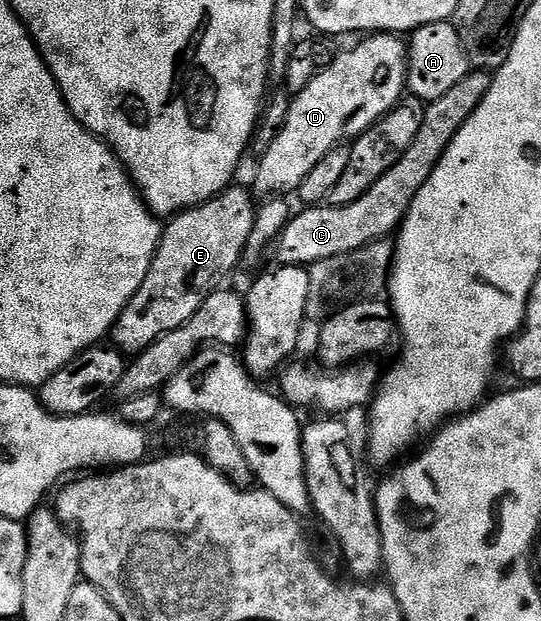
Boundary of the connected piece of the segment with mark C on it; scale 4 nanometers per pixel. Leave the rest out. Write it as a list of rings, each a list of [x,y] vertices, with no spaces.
[[[471,70],[465,78],[461,78],[461,82],[457,82],[457,86],[452,86],[446,94],[441,94],[441,98],[430,101],[425,107],[425,119],[421,121],[421,130],[417,138],[413,138],[413,146],[409,146],[409,150],[401,154],[397,166],[385,170],[385,174],[381,174],[381,178],[377,178],[377,182],[373,182],[373,186],[369,186],[369,190],[365,190],[365,194],[361,194],[357,202],[349,202],[349,206],[333,206],[327,202],[322,206],[304,207],[302,209],[304,212],[296,211],[291,221],[281,230],[279,237],[273,241],[273,253],[275,252],[276,258],[279,259],[276,261],[280,265],[297,264],[300,266],[314,266],[321,260],[333,262],[337,260],[337,256],[347,256],[350,252],[358,254],[374,240],[390,237],[407,217],[413,198],[417,198],[417,190],[421,190],[421,186],[429,182],[429,174],[433,174],[437,162],[441,162],[445,150],[449,150],[449,142],[457,138],[457,130],[465,126],[469,114],[473,114],[473,110],[481,106],[485,94],[489,94],[490,85],[491,76],[486,71]]]

